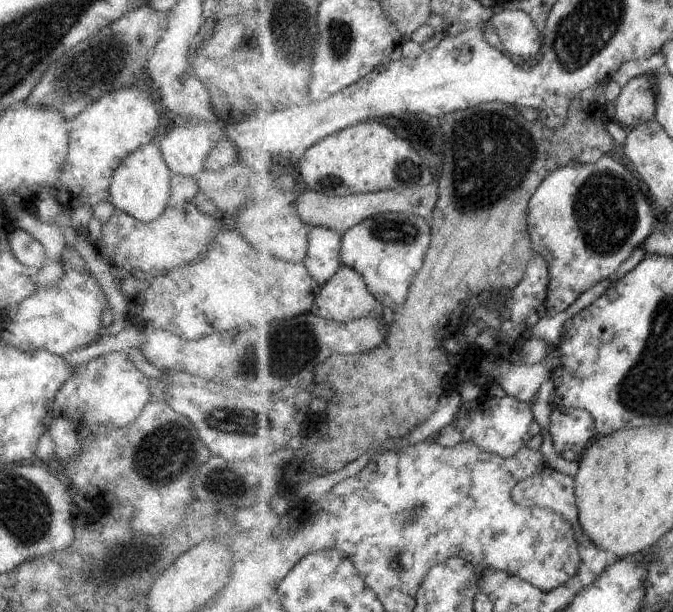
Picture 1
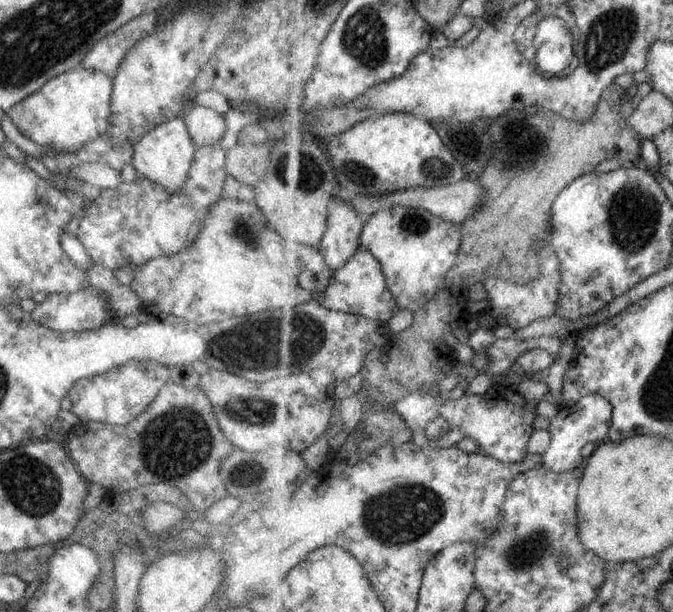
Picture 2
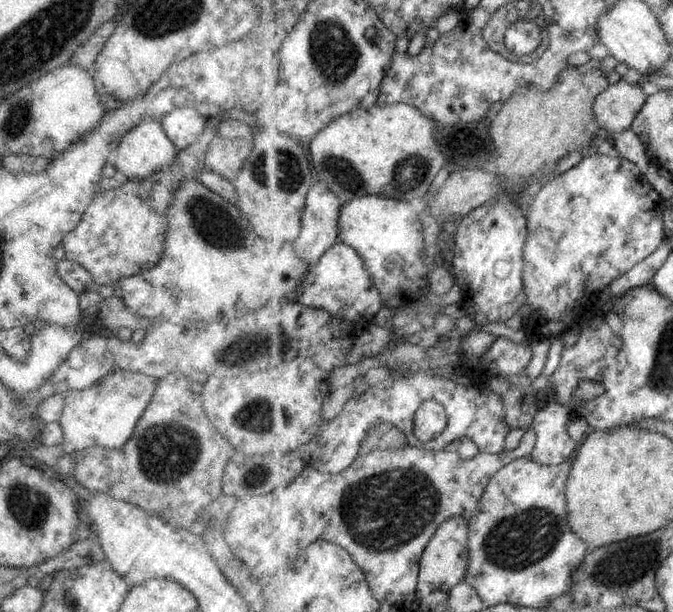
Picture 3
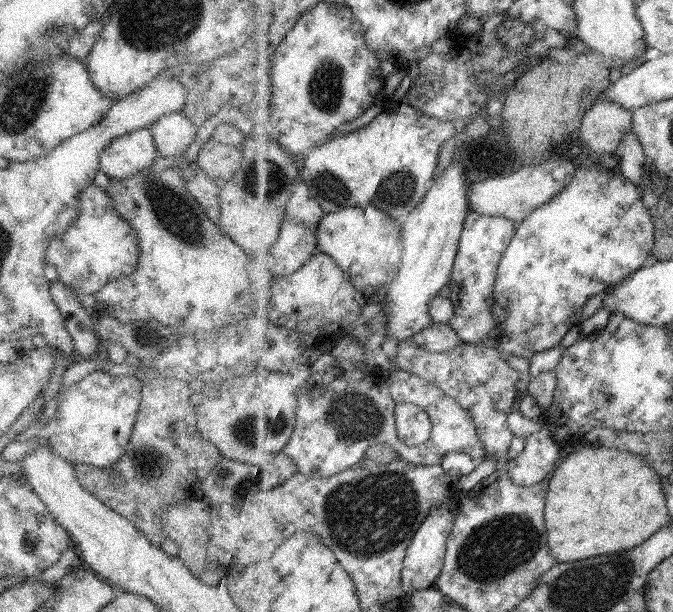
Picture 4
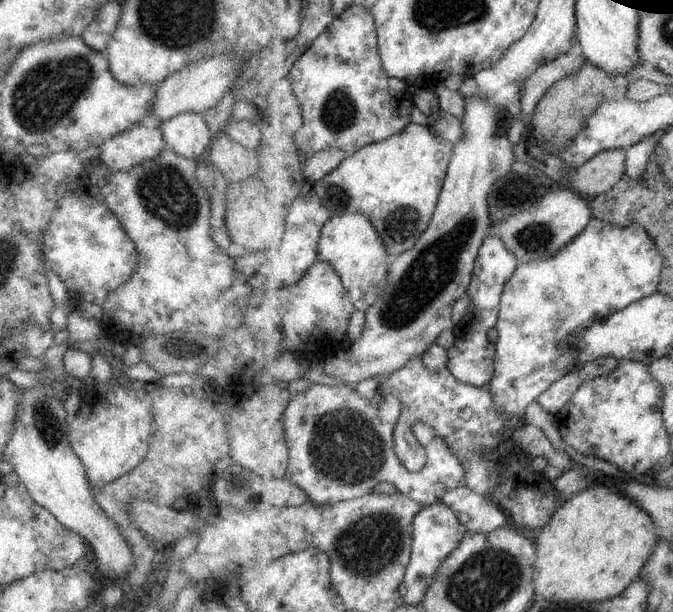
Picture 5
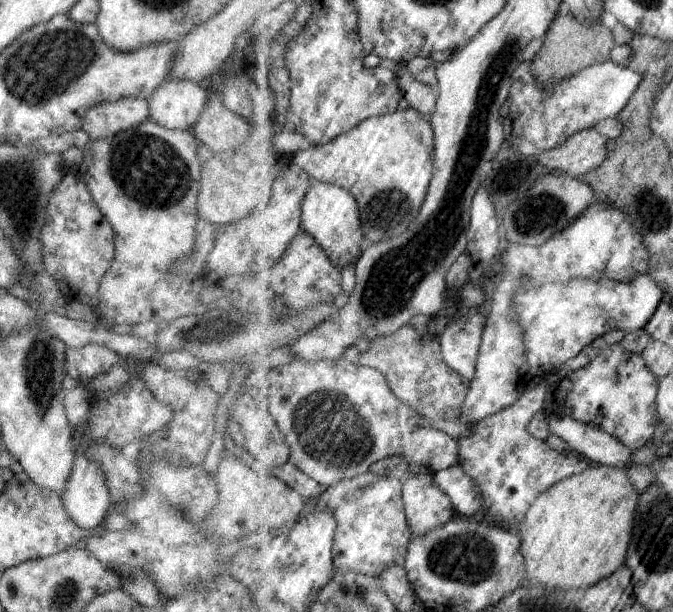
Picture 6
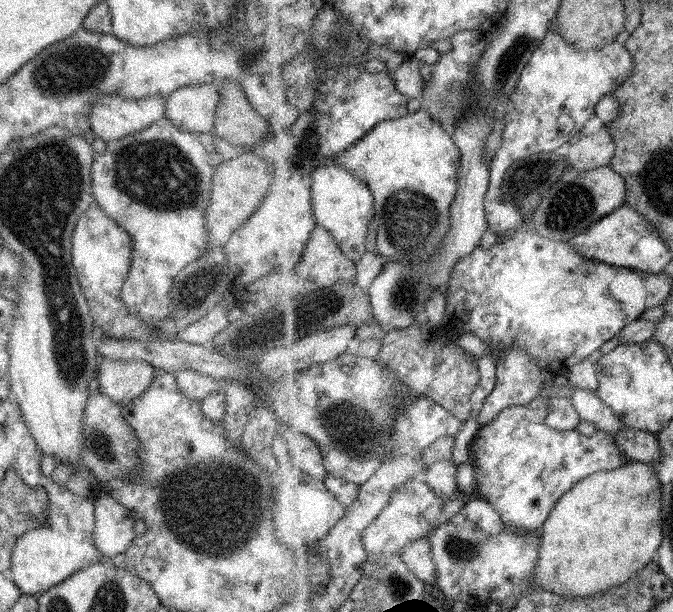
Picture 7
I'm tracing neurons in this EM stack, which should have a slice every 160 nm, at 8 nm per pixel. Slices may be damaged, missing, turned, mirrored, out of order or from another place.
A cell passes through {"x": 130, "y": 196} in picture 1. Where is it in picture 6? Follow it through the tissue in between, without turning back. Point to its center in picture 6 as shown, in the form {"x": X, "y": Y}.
{"x": 121, "y": 115}

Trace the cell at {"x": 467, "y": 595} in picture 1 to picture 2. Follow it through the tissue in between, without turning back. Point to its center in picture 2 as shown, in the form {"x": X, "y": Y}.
{"x": 450, "y": 579}

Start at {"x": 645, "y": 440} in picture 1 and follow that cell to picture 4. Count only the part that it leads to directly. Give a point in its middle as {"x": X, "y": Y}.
{"x": 602, "y": 501}

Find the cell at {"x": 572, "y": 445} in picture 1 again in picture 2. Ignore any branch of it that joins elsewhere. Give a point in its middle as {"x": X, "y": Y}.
{"x": 591, "y": 420}

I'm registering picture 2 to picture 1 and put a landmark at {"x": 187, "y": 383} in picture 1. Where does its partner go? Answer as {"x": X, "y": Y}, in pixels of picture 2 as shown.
{"x": 208, "y": 369}

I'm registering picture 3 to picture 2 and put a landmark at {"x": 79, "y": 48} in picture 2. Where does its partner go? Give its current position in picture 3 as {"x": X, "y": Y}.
{"x": 52, "y": 63}

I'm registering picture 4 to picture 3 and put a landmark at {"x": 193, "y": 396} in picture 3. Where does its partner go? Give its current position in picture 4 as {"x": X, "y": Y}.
{"x": 178, "y": 409}

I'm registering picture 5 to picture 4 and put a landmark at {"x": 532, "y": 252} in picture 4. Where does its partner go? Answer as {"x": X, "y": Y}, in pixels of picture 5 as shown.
{"x": 539, "y": 283}

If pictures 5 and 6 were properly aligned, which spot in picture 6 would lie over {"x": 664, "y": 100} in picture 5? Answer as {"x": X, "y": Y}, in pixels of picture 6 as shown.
{"x": 650, "y": 71}

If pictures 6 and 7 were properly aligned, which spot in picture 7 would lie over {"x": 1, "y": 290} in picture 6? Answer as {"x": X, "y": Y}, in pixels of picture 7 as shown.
{"x": 25, "y": 309}

